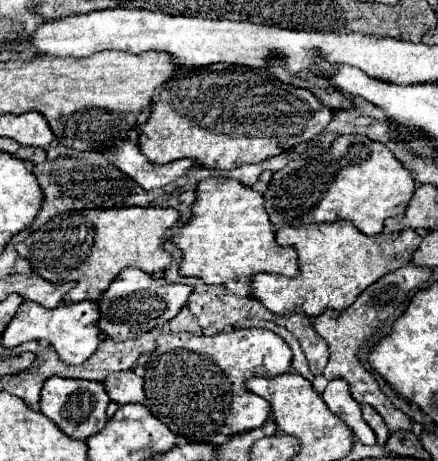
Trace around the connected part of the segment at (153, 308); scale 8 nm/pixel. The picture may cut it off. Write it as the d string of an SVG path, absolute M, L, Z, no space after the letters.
M135 267L123 269L119 277L113 281L113 285L109 285L109 289L99 299L99 309L101 309L99 327L113 341L137 339L143 333L173 319L187 305L187 299L191 293L193 293L193 287L189 285L177 285L163 277L155 279L153 275Z

